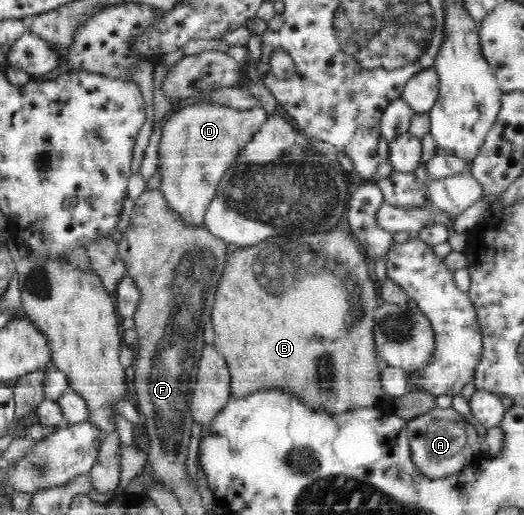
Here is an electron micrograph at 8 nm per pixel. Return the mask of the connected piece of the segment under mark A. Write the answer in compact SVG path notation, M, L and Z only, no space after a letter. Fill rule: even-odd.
M437 402L424 415L408 420L407 428L410 448L413 450L413 462L417 464L422 475L425 474L433 480L461 472L465 465L474 463L480 452L481 436L452 406L442 409Z

